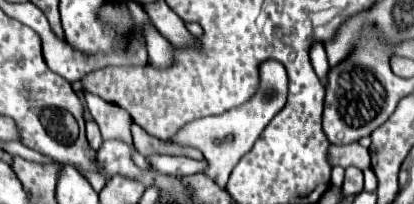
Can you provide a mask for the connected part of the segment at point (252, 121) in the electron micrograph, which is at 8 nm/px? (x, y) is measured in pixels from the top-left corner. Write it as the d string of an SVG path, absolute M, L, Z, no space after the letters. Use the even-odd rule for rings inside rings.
M265 61L261 65L261 87L259 87L257 95L249 103L245 103L241 107L235 107L233 111L227 111L223 115L197 119L197 121L189 123L185 129L181 129L181 133L175 135L169 141L179 143L179 145L197 147L203 153L203 157L209 161L209 171L205 171L205 175L209 175L213 181L217 181L221 187L225 187L233 167L255 145L255 141L259 139L259 135L263 133L267 123L285 107L287 81L289 81L287 71L285 71L285 67L281 63ZM227 137L231 137L231 141L225 141Z

